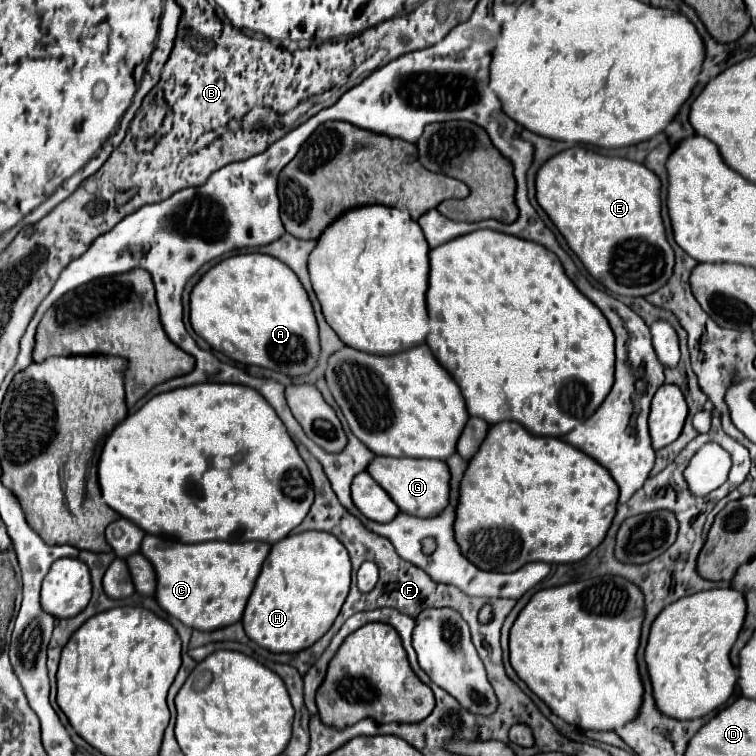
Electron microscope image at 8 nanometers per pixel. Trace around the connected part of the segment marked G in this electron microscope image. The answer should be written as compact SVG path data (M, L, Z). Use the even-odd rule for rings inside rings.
M379 457L371 459L367 465L367 473L389 493L389 497L397 503L397 507L415 517L433 517L449 503L449 469L445 461L439 459L393 459Z

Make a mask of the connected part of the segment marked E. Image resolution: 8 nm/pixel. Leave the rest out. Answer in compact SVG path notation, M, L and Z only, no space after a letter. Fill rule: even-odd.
M583 147L565 149L547 159L535 175L537 203L565 237L571 251L581 259L593 279L617 295L645 297L661 289L673 273L673 249L665 239L661 221L661 181L645 165L623 159L605 157Z

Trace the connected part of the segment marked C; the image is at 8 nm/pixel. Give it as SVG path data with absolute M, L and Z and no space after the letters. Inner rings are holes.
M145 535L141 553L155 569L155 599L159 607L187 627L215 631L241 619L261 565L269 555L269 545L259 541L207 541L187 545L175 539L165 541L165 537L159 535Z

